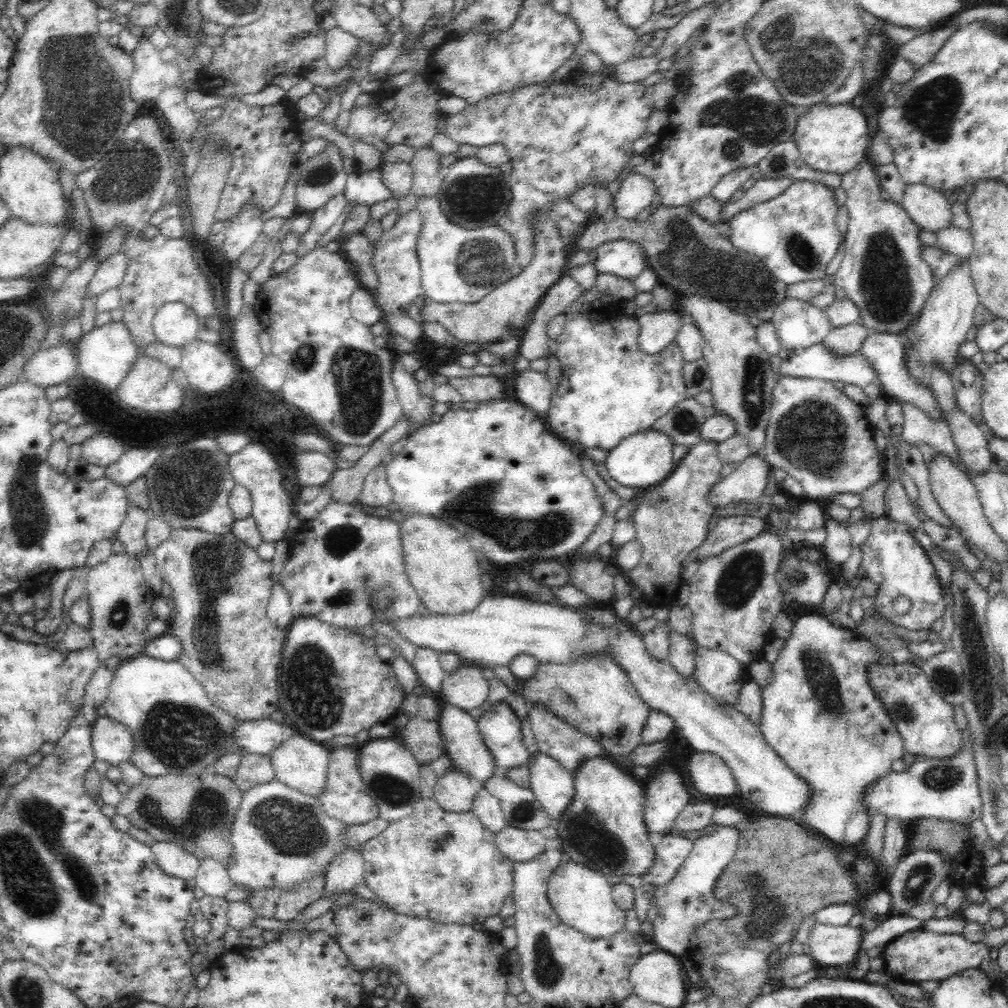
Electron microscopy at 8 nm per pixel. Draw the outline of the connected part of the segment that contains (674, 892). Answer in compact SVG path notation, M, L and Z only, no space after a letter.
M722 826L715 833L699 837L682 866L672 875L670 882L655 886L654 902L658 921L653 923L654 934L649 940L652 946L670 954L684 956L690 950L690 938L700 924L708 920L724 920L734 916L735 907L724 904L714 895L714 886L724 868L730 864L737 851L739 834L736 827Z

